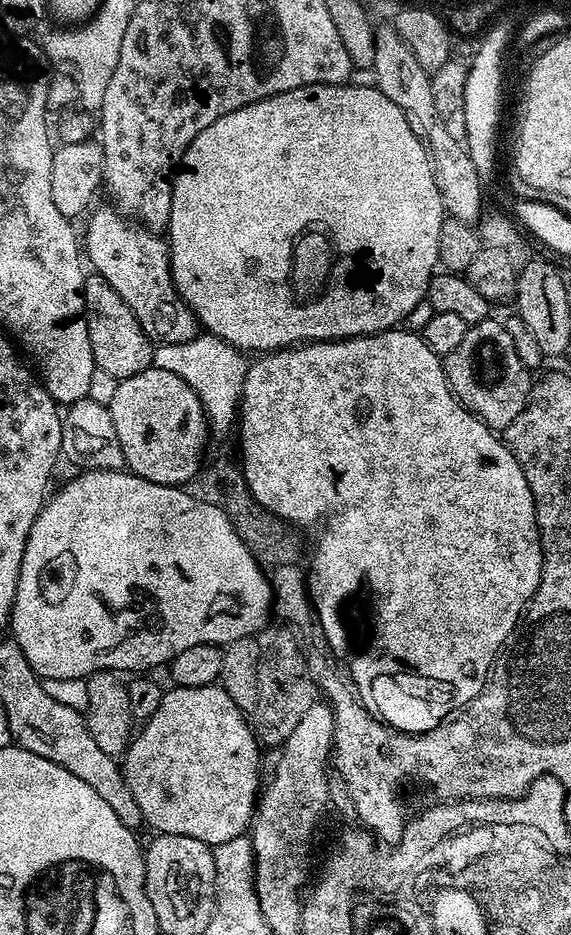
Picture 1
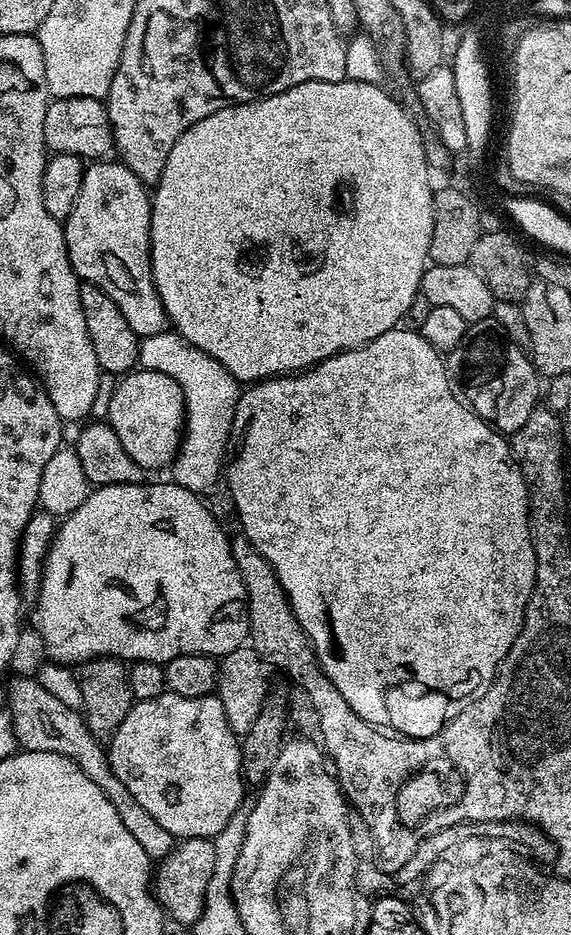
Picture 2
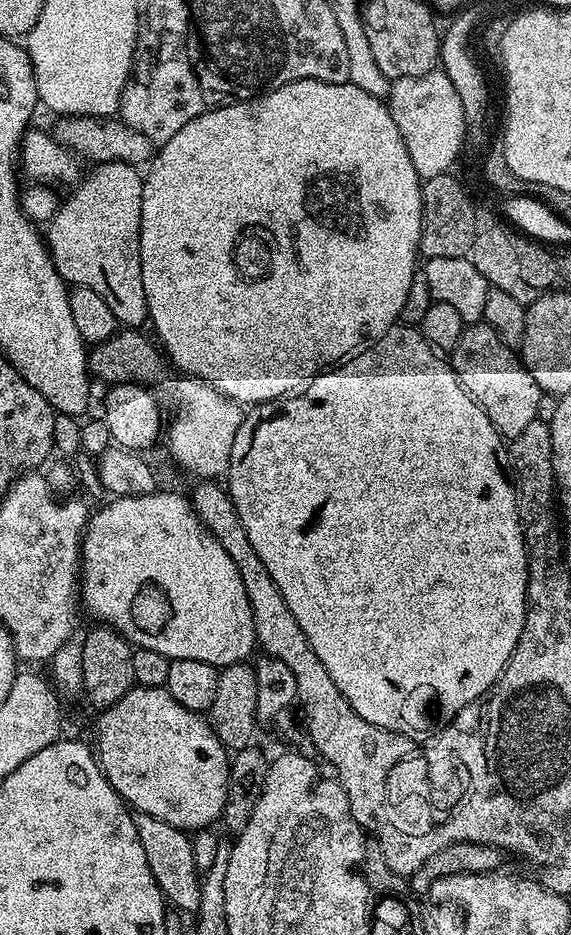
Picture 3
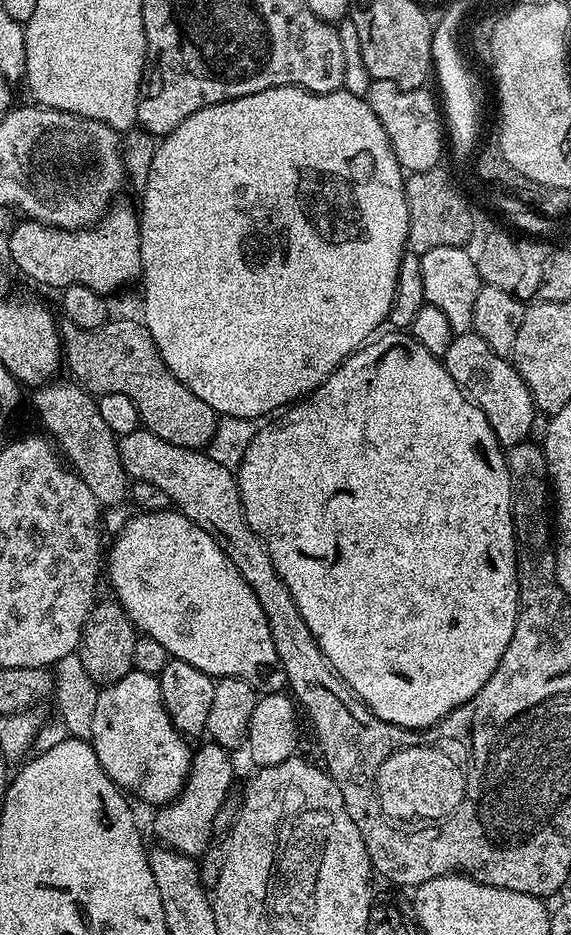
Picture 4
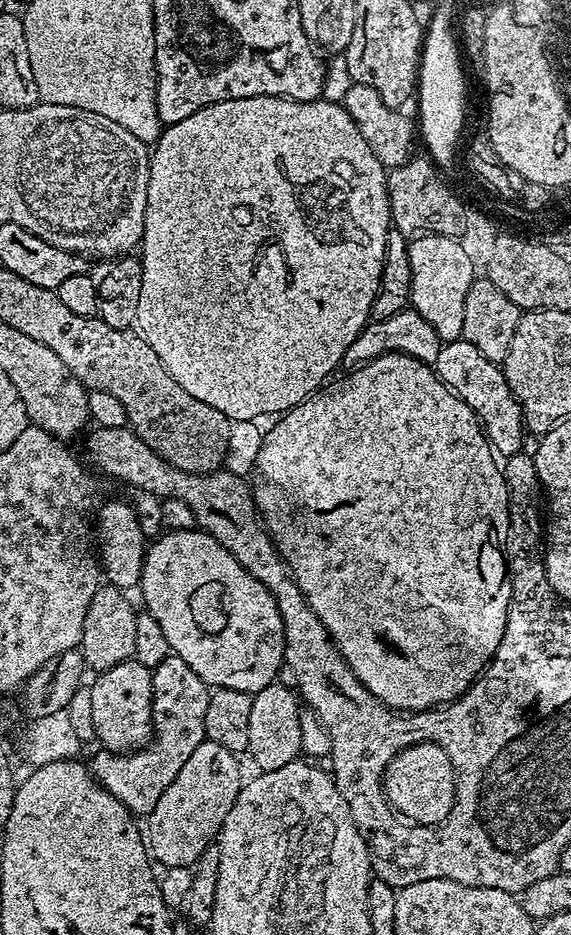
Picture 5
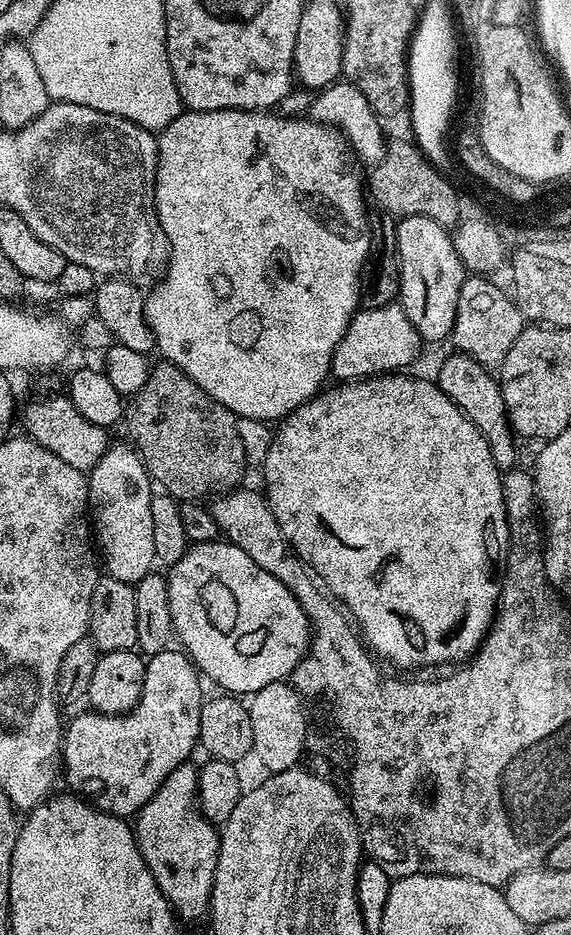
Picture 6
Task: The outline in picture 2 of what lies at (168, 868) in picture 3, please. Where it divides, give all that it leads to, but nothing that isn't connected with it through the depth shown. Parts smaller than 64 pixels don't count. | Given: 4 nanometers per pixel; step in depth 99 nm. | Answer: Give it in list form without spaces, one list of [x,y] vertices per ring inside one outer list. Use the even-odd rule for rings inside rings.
[[[13,675],[8,684],[8,712],[12,715],[12,732],[16,735],[19,747],[25,752],[49,752],[62,754],[79,766],[84,774],[110,798],[110,806],[118,810],[118,818],[122,818],[122,826],[138,838],[142,850],[150,858],[163,858],[176,847],[178,840],[165,830],[162,825],[138,803],[134,794],[122,786],[108,761],[105,745],[87,728],[87,722],[77,709],[66,706],[62,698],[54,698],[50,690],[39,679],[31,680],[28,676]]]

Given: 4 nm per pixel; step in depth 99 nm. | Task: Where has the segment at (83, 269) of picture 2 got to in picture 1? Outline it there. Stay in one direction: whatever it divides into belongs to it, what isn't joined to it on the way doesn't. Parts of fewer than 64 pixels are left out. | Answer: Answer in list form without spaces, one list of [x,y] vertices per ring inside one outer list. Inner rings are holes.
[[[97,207],[87,217],[88,229],[82,232],[82,252],[91,271],[122,294],[122,302],[134,310],[138,326],[142,326],[153,345],[190,342],[198,335],[198,321],[192,309],[176,295],[167,239],[151,228],[133,222],[115,207],[107,207]]]

